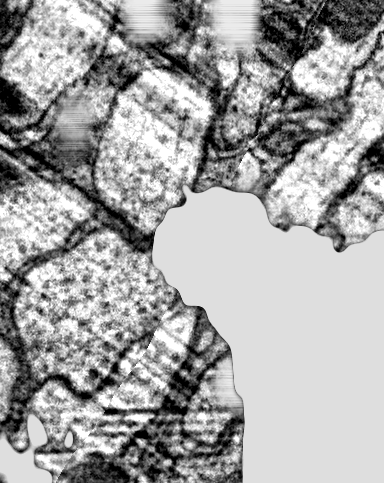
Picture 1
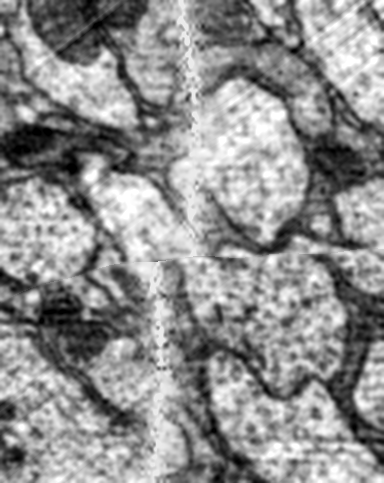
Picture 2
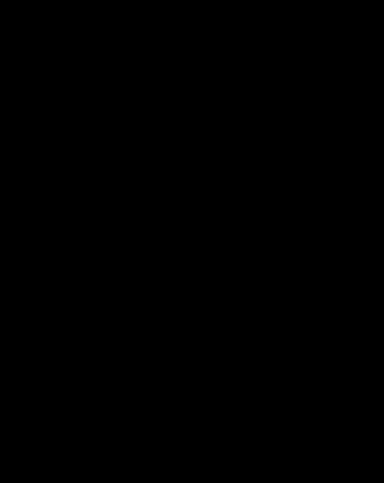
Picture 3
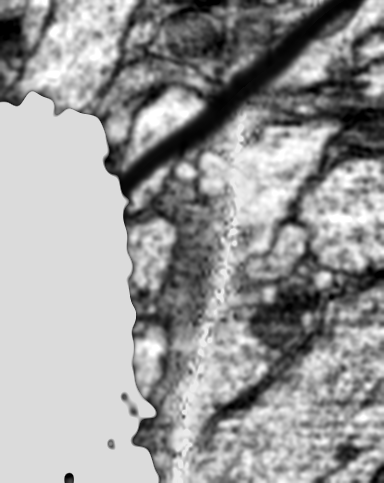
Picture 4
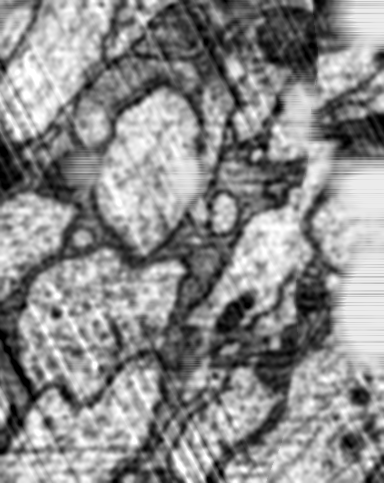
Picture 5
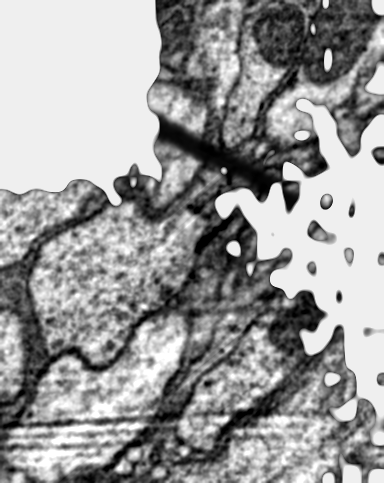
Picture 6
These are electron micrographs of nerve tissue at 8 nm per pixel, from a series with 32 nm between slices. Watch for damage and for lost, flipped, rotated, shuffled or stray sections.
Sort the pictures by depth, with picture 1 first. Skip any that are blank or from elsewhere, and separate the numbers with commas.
1, 6, 4, 5, 2

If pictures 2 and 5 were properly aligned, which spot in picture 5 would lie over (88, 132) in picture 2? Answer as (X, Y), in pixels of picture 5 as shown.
(317, 122)

